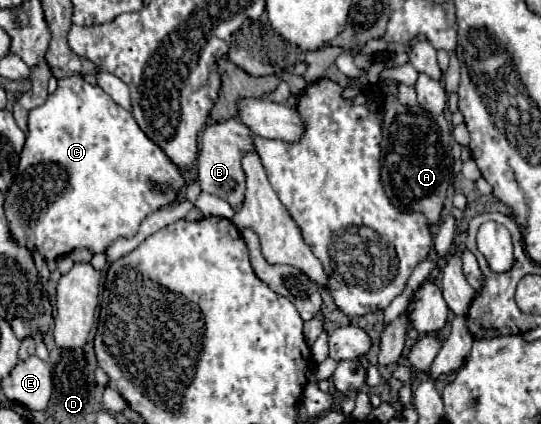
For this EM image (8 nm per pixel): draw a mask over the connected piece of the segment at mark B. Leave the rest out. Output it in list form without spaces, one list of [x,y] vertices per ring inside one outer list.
[[[229,118],[225,122],[213,122],[201,134],[201,152],[197,158],[199,186],[203,192],[209,192],[217,198],[227,200],[235,210],[243,204],[245,172],[241,168],[241,156],[247,150],[253,150],[253,138],[251,138],[249,128],[245,128],[245,124],[241,124],[239,118]]]

